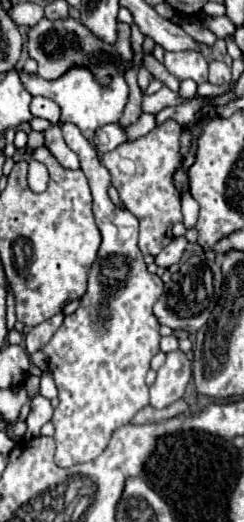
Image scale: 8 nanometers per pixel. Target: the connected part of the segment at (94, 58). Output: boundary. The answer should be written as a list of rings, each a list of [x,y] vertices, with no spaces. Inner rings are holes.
[[[42,18],[36,26],[32,26],[26,34],[28,38],[28,56],[38,64],[38,76],[44,80],[56,80],[66,74],[74,66],[88,68],[96,82],[106,86],[114,76],[122,76],[134,60],[134,50],[130,44],[130,26],[118,22],[118,40],[114,44],[102,42],[96,34],[92,34],[80,20],[64,18],[64,20],[48,20]]]

